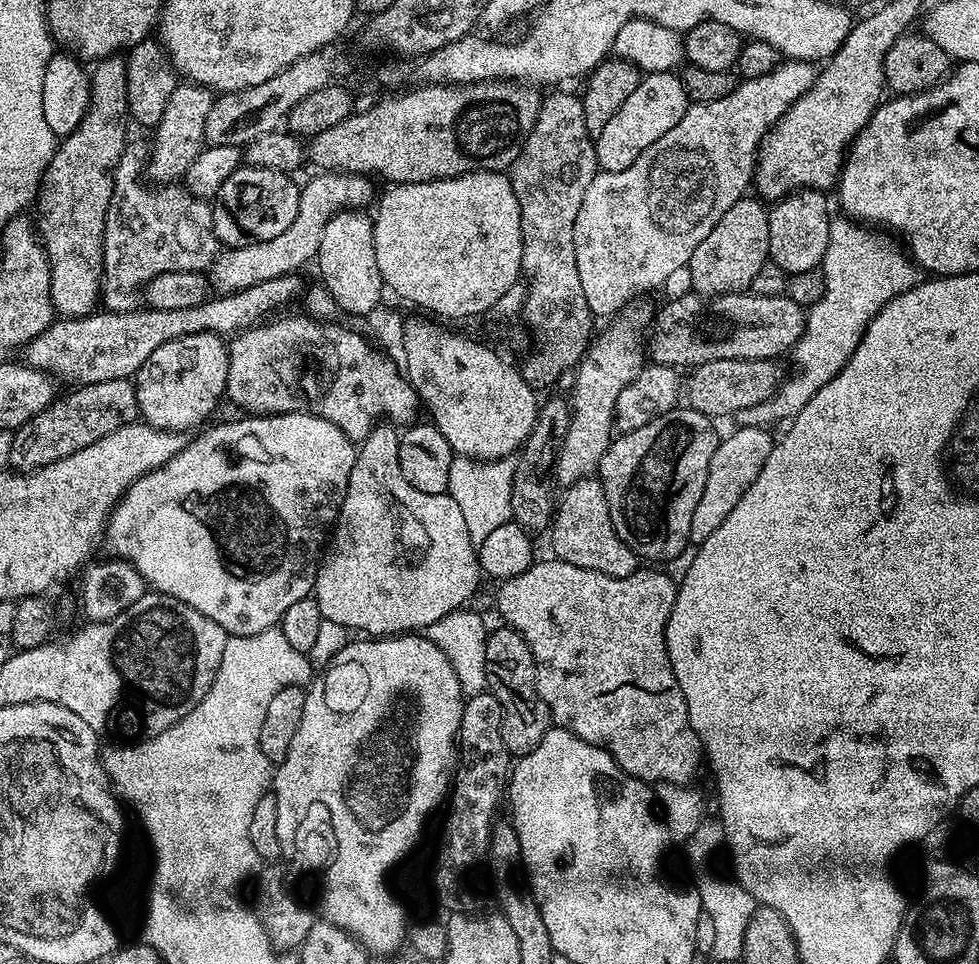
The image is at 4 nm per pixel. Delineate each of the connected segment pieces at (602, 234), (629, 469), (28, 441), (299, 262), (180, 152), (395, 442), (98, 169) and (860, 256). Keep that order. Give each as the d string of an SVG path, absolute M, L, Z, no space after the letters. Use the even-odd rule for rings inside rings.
M785 59L770 74L762 74L762 78L737 83L733 92L727 94L720 101L708 101L705 104L689 103L682 122L678 122L678 126L674 126L674 130L670 130L670 134L662 134L662 138L658 138L658 142L654 142L654 146L650 146L650 150L646 150L626 170L597 171L590 186L586 186L586 198L582 198L582 206L578 206L578 218L574 222L578 278L582 278L582 291L586 293L586 302L590 306L593 317L615 317L617 313L627 308L639 297L636 296L639 292L648 292L651 288L666 283L675 272L683 273L687 269L694 250L698 250L698 245L702 243L702 238L706 238L706 234L710 234L710 230L714 230L714 226L718 226L718 218L722 218L722 214L726 214L726 210L730 210L730 206L734 206L734 202L741 200L749 191L756 170L756 154L760 151L760 143L764 140L764 135L784 117L786 110L795 100L802 98L802 94L806 94L806 90L812 88L816 83L817 75L818 68L815 63L806 60Z
M677 406L660 416L653 416L646 422L646 426L638 426L638 430L617 435L609 444L606 454L600 459L598 479L606 494L606 506L610 506L610 522L614 522L614 530L618 530L618 538L622 538L622 542L626 542L626 546L630 546L637 557L644 559L645 556L648 562L656 562L652 560L667 562L690 543L690 521L694 518L694 506L698 506L698 498L702 498L702 489L706 486L706 470L710 470L710 458L714 458L714 450L721 442L721 437L716 436L716 428L712 424L715 423L698 410Z
M131 379L107 380L97 384L82 384L73 392L57 395L52 405L42 414L30 418L21 428L11 433L12 445L8 448L8 460L18 472L37 472L70 454L78 454L86 446L106 438L114 430L127 424L137 423L140 415L136 386Z
M324 170L316 175L320 176L314 177L308 185L305 183L301 187L298 214L294 222L290 222L290 226L286 226L286 230L278 234L278 238L247 244L245 248L228 248L217 257L206 272L211 287L217 293L246 290L250 286L258 286L258 282L270 282L279 276L299 273L303 264L311 265L315 261L322 232L332 216L337 216L345 210L364 210L367 209L368 203L373 203L373 181L369 177L337 170Z
M191 82L177 83L174 94L170 94L170 102L166 102L166 114L154 129L156 141L151 141L150 157L146 169L147 175L157 185L171 184L179 181L188 173L194 158L206 147L206 118L214 101L211 88L203 88ZM156 179L156 180L155 180Z
M388 422L377 424L359 445L330 543L316 570L314 595L324 619L368 638L426 630L446 614L463 609L482 581L478 548L466 530L458 502L447 492L422 494L406 482L402 466L398 466L400 432L391 427L395 428Z
M117 54L107 56L104 60L95 61L91 69L92 103L88 105L88 113L70 135L59 141L52 153L52 161L48 163L44 177L40 179L40 187L34 197L34 227L38 239L48 251L48 260L52 263L50 274L50 292L52 304L61 317L91 316L97 311L102 300L104 282L104 231L106 230L106 210L110 210L110 198L116 185L116 167L124 153L130 113L128 110L128 83L126 82L127 59Z
M833 219L830 226L830 242L826 246L822 265L826 294L822 294L820 301L807 309L806 327L794 349L796 373L793 376L791 373L768 400L737 412L734 417L737 425L758 428L773 426L779 420L791 421L800 413L802 406L806 406L806 402L810 402L810 398L814 398L814 394L818 394L818 390L822 390L822 386L826 386L826 382L830 382L830 378L837 376L842 366L846 366L864 337L868 323L895 296L910 291L918 282L917 265L895 235L887 236L855 219L844 219L848 220Z

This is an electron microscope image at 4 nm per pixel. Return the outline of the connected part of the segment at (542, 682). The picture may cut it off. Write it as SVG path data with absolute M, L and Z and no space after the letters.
M555 558L537 559L522 574L503 581L496 592L496 608L507 627L513 628L522 638L526 638L526 646L530 646L530 654L534 654L536 663L536 685L542 702L552 715L553 725L566 728L578 738L605 748L618 762L618 766L626 774L645 782L663 782L665 784L693 783L700 764L702 768L702 749L698 734L694 734L694 726L690 726L690 718L686 710L686 698L678 686L678 678L674 678L674 670L670 666L670 654L666 650L666 622L670 618L670 610L674 610L674 598L678 587L677 581L670 579L667 571L655 572L655 567L632 572L626 578L614 578L610 574L602 574L598 570L586 570L582 566L570 566L570 562L562 562Z

